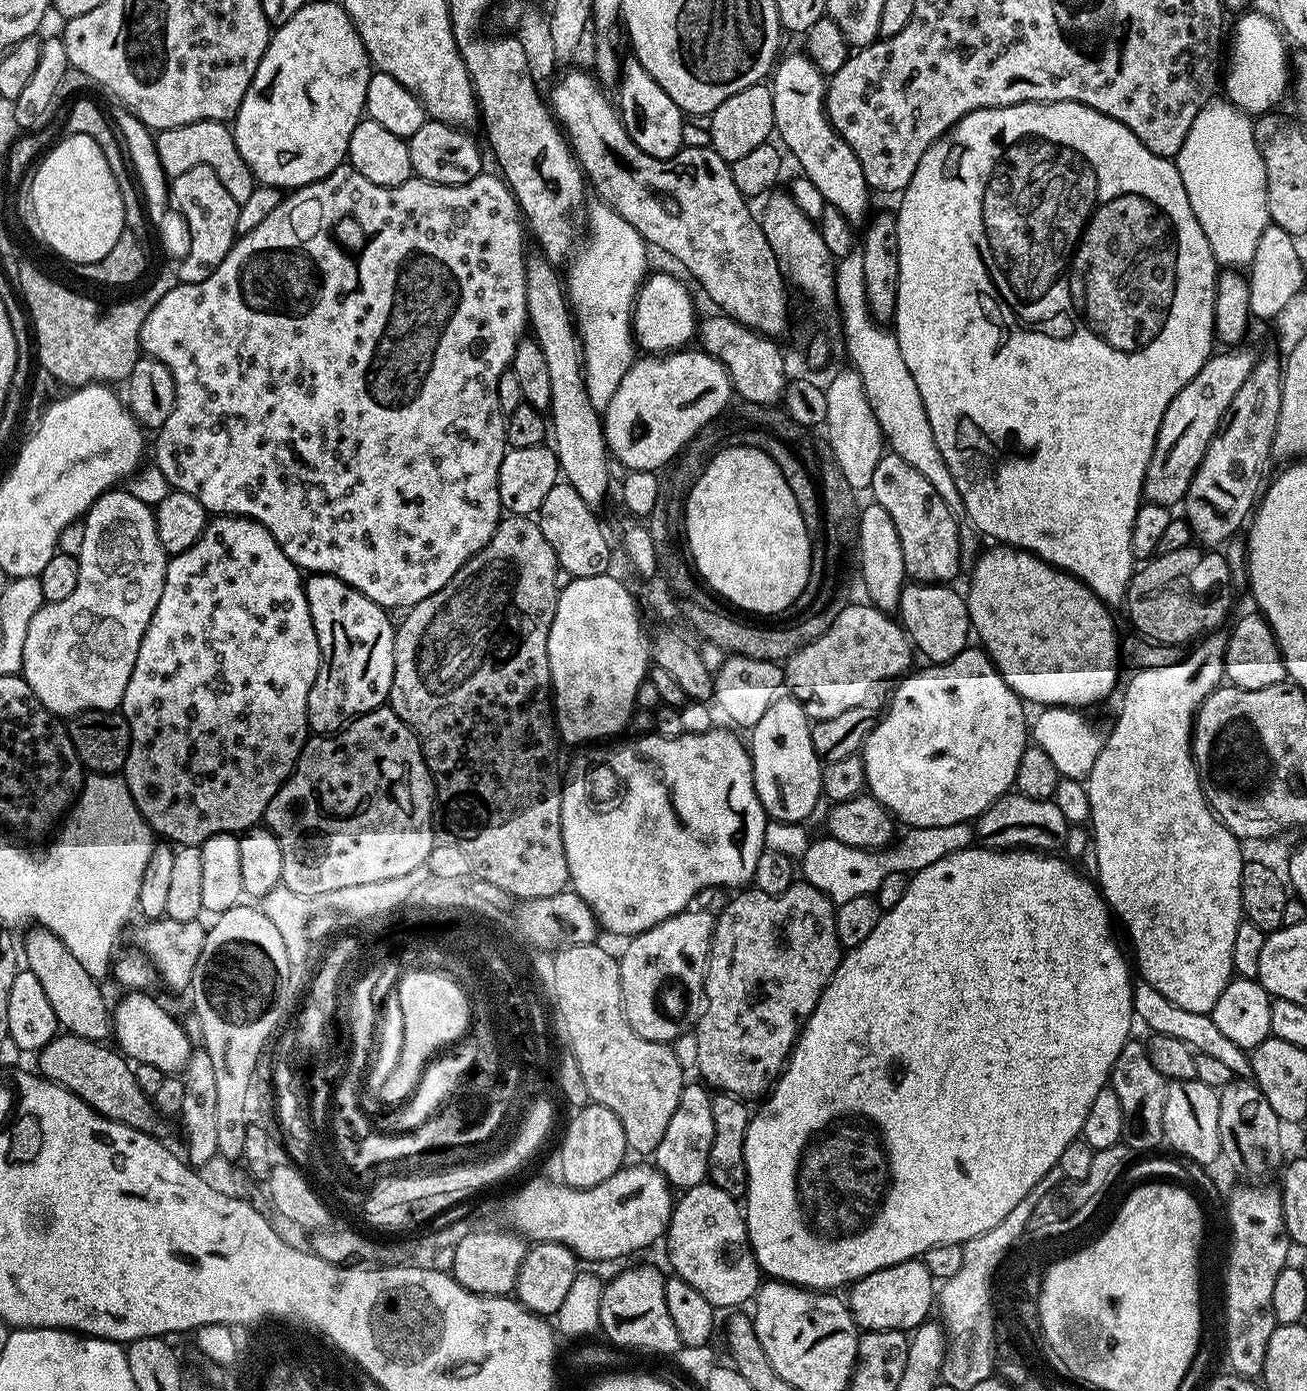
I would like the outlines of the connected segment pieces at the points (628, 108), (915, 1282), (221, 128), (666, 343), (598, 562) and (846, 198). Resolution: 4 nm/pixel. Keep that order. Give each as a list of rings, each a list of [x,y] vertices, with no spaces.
[[[628,58],[623,61],[622,75],[618,81],[620,88],[620,104],[618,100],[618,111],[620,121],[624,123],[625,130],[630,138],[646,154],[650,154],[659,160],[670,160],[680,151],[684,140],[685,113],[681,112],[678,106],[674,106],[674,98],[642,70],[642,66],[635,58]]]
[[[920,1258],[874,1270],[874,1274],[866,1274],[866,1278],[856,1281],[847,1292],[848,1308],[852,1311],[857,1328],[864,1332],[898,1330],[905,1334],[911,1333],[929,1319],[928,1311],[932,1312],[934,1308],[934,1281]]]
[[[203,120],[202,122],[190,122],[186,126],[177,128],[162,128],[155,133],[158,159],[162,164],[162,170],[168,178],[178,174],[186,174],[193,166],[210,166],[214,174],[218,174],[218,182],[226,186],[230,198],[241,204],[254,194],[258,187],[255,174],[250,170],[246,158],[238,154],[236,140],[232,137],[232,129],[227,123],[219,120]]]
[[[653,271],[641,284],[632,309],[634,340],[645,353],[667,354],[685,347],[688,339],[698,332],[698,315],[692,309],[692,296],[680,280],[668,272]]]
[[[558,482],[546,494],[546,502],[542,502],[538,513],[538,523],[546,542],[556,555],[556,563],[564,568],[572,578],[594,578],[605,575],[609,571],[608,563],[612,560],[612,552],[608,549],[608,540],[596,521],[593,507],[582,502],[578,490],[567,482]]]
[[[799,55],[788,56],[785,60],[783,57],[770,76],[775,135],[784,139],[783,147],[792,151],[793,158],[800,163],[799,171],[818,188],[824,203],[840,210],[853,226],[863,225],[869,215],[870,189],[862,174],[862,166],[854,150],[850,150],[850,146],[828,121],[828,111],[824,108],[824,73],[816,69],[807,55]]]

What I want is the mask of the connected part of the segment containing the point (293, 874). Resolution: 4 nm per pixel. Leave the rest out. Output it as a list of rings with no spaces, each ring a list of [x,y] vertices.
[[[381,706],[365,716],[357,716],[349,724],[345,724],[338,732],[316,734],[304,741],[300,756],[293,766],[288,780],[270,798],[270,806],[264,812],[263,823],[278,838],[278,846],[282,846],[282,883],[294,894],[306,894],[309,898],[324,898],[331,891],[345,889],[346,886],[365,885],[370,882],[384,882],[388,878],[401,877],[410,870],[417,869],[428,862],[428,855],[433,844],[437,843],[438,832],[434,827],[434,789],[432,776],[424,761],[424,755],[416,735],[392,712],[391,707]]]

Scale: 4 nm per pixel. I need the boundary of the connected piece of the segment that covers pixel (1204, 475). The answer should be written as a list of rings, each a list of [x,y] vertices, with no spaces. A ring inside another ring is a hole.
[[[1279,355],[1257,359],[1252,368],[1250,378],[1242,382],[1242,390],[1234,394],[1234,402],[1224,415],[1220,429],[1214,434],[1190,486],[1186,490],[1182,501],[1183,519],[1187,521],[1191,535],[1200,539],[1201,545],[1220,544],[1227,545],[1228,541],[1237,535],[1236,532],[1245,527],[1246,521],[1251,517],[1257,503],[1258,493],[1265,483],[1264,467],[1272,456],[1272,443],[1278,426],[1278,410],[1282,406],[1282,360]]]

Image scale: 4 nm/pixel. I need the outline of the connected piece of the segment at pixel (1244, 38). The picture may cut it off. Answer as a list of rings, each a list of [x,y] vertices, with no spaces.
[[[1245,11],[1237,15],[1236,29],[1232,32],[1232,53],[1226,56],[1226,71],[1222,76],[1222,92],[1228,103],[1249,114],[1271,112],[1284,96],[1284,91],[1290,88],[1290,48],[1286,37],[1277,21],[1271,15],[1263,16],[1260,12]]]

